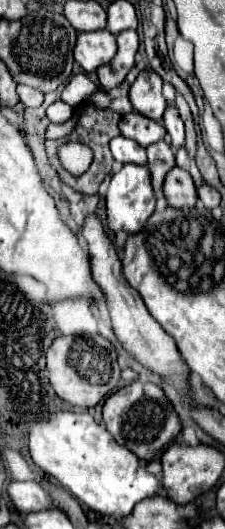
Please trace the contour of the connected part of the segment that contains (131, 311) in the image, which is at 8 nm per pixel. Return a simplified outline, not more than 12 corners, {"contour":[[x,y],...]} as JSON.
{"contour":[[89,214],[81,234],[119,342],[173,386],[189,370]]}

